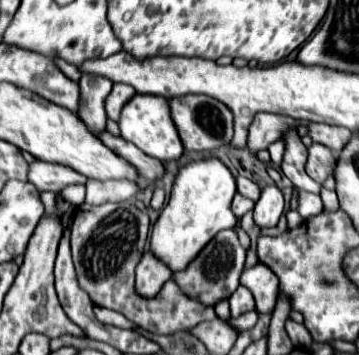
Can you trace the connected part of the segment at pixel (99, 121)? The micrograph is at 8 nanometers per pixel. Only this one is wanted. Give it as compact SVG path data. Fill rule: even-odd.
M80 77L80 105L78 117L88 129L106 129L104 101L112 89L106 77Z

